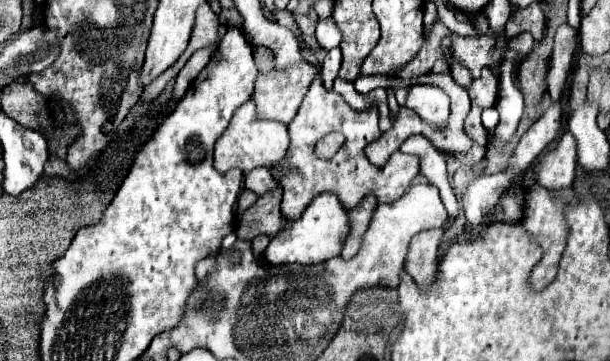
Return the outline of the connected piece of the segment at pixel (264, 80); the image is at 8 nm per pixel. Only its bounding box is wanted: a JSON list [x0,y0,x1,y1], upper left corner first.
[252,63,318,125]

